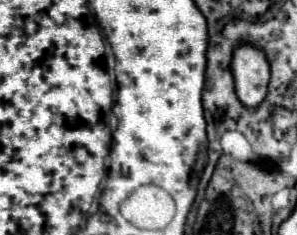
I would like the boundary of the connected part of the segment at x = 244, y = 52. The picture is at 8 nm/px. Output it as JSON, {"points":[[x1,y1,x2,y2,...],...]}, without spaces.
{"points":[[249,45,237,47,231,61,231,71,235,77,235,89,239,101,247,109,259,107,267,95,267,83,271,73,263,51]]}

